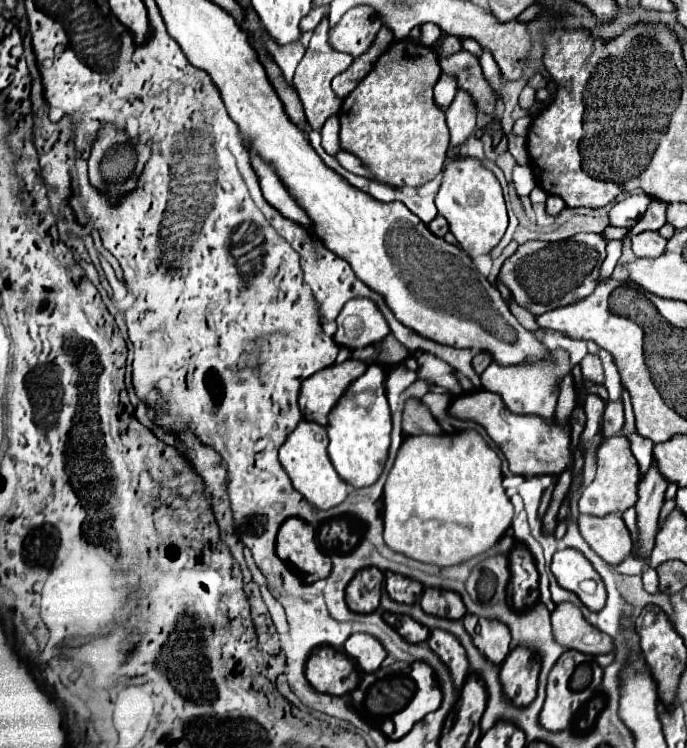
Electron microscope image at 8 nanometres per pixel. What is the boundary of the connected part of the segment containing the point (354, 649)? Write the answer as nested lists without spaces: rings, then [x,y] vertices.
[[[352,634],[346,644],[344,652],[358,664],[364,672],[374,672],[380,668],[384,658],[388,656],[384,646],[370,634]]]

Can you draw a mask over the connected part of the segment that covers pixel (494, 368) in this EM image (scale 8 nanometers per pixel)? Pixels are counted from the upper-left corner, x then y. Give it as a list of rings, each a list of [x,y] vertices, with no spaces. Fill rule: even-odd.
[[[556,348],[556,350],[550,350],[548,358],[540,358],[536,362],[522,362],[516,366],[500,366],[498,362],[492,362],[482,372],[482,386],[490,392],[500,394],[512,412],[538,414],[550,420],[556,408],[556,400],[558,400],[558,384],[566,374],[570,374],[570,370],[572,366],[570,366],[568,352],[562,348]]]

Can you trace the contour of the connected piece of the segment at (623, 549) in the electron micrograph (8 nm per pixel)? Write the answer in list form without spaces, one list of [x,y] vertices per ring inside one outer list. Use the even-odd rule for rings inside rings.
[[[580,516],[580,532],[592,550],[612,566],[624,562],[632,552],[632,536],[620,516]]]

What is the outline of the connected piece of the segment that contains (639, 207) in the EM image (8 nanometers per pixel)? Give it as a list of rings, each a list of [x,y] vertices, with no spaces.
[[[628,194],[610,208],[610,226],[634,226],[650,204],[648,194]]]

